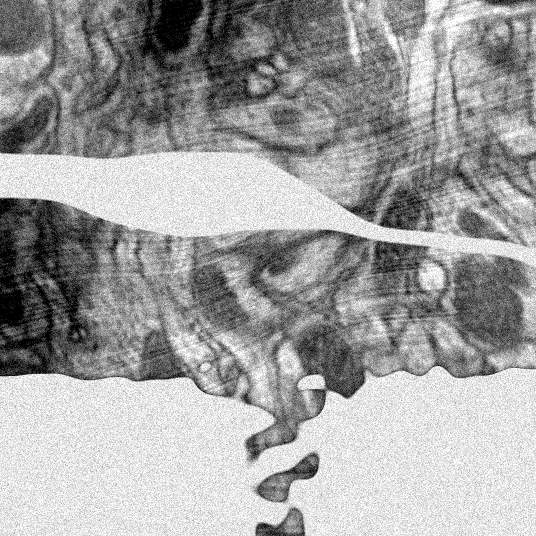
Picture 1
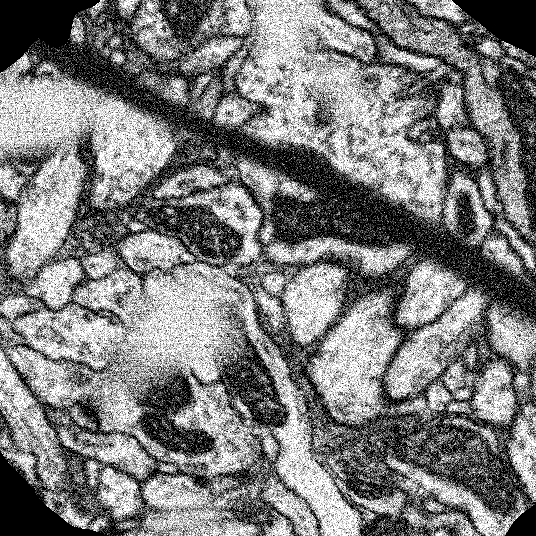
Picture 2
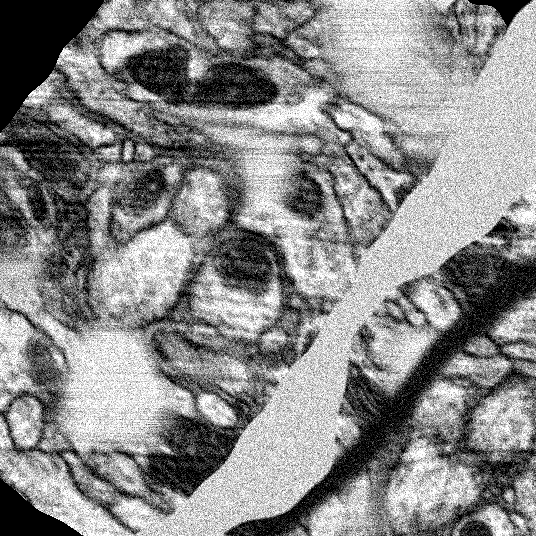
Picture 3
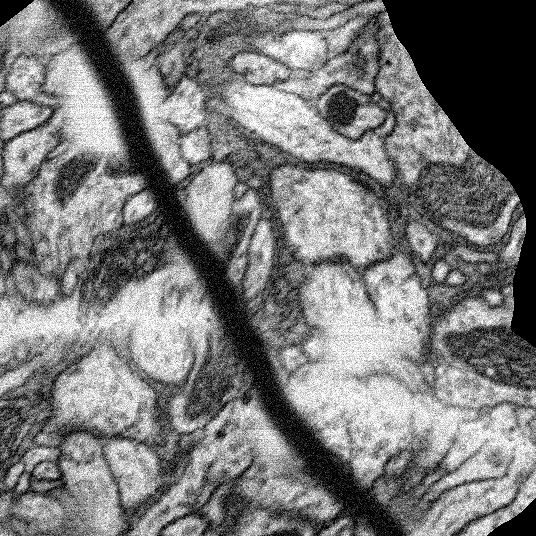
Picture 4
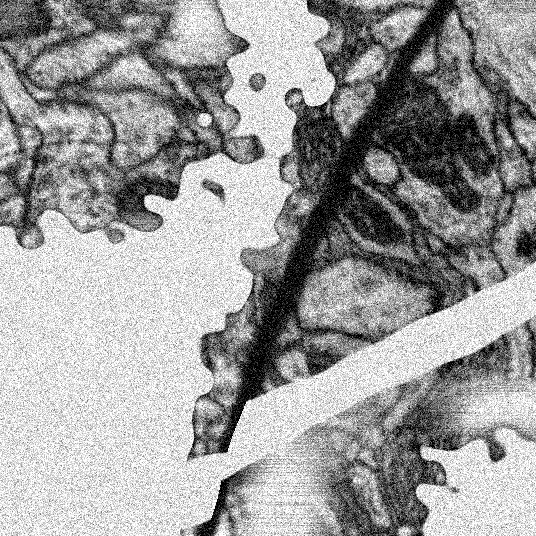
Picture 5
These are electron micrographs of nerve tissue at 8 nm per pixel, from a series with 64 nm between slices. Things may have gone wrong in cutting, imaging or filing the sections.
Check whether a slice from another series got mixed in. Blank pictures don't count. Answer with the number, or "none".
none

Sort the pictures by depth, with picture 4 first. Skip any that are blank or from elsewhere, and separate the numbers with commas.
4, 2, 1, 5, 3

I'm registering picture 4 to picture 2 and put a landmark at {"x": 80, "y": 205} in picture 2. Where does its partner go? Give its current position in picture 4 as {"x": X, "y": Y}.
{"x": 272, "y": 144}

